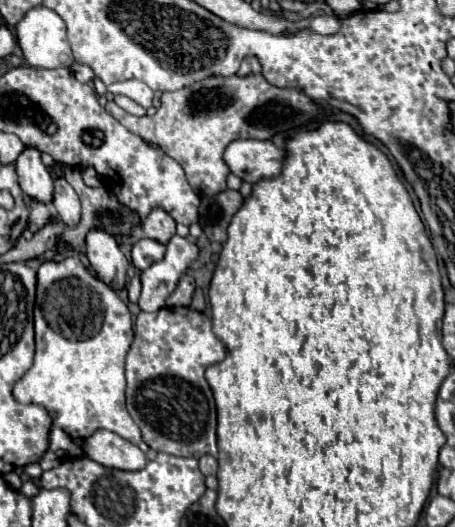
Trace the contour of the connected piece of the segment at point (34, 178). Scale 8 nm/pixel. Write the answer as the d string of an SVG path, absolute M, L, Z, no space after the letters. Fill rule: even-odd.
M26 148L18 156L16 170L18 170L18 184L24 194L46 206L52 204L54 182L48 168L42 164L40 152L36 148Z

